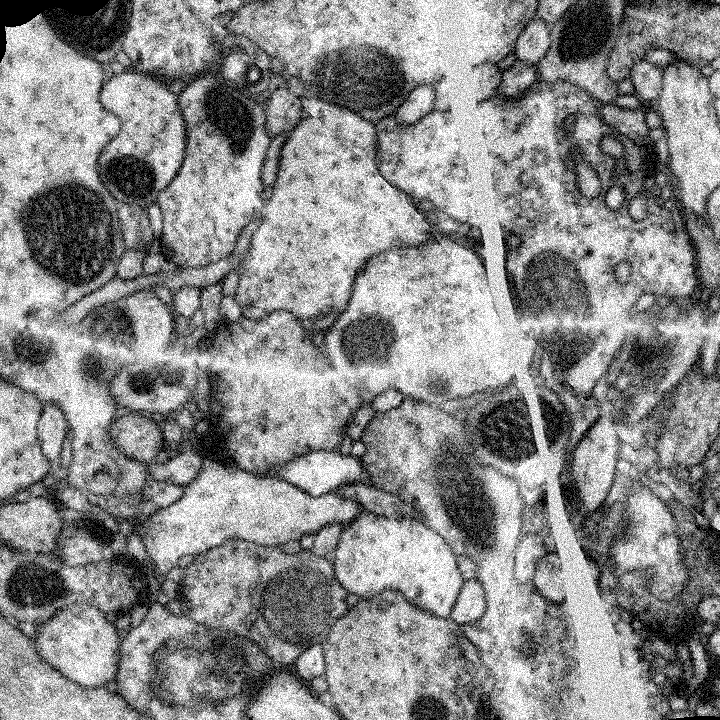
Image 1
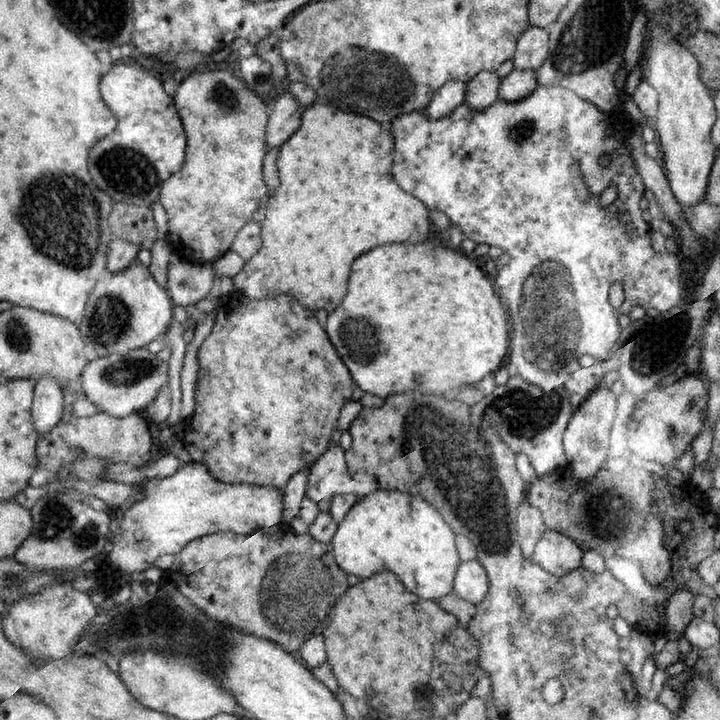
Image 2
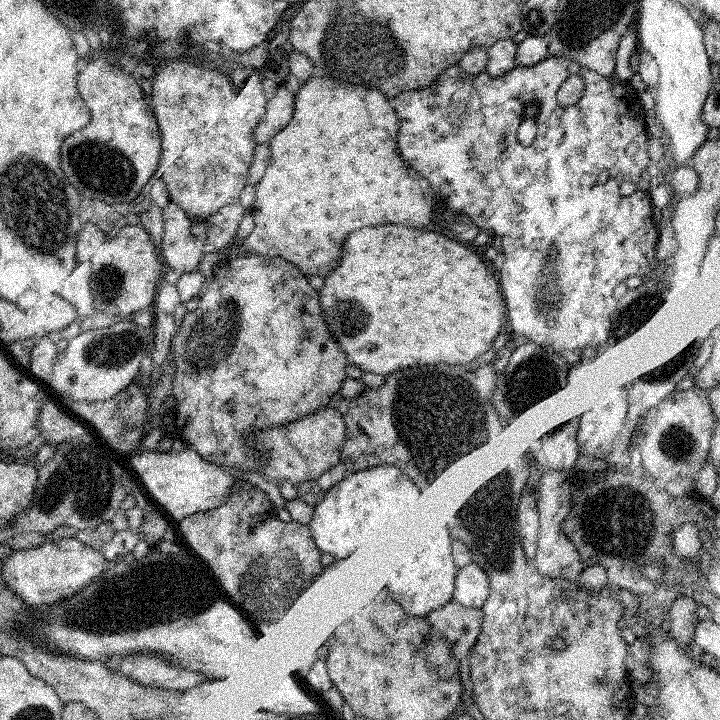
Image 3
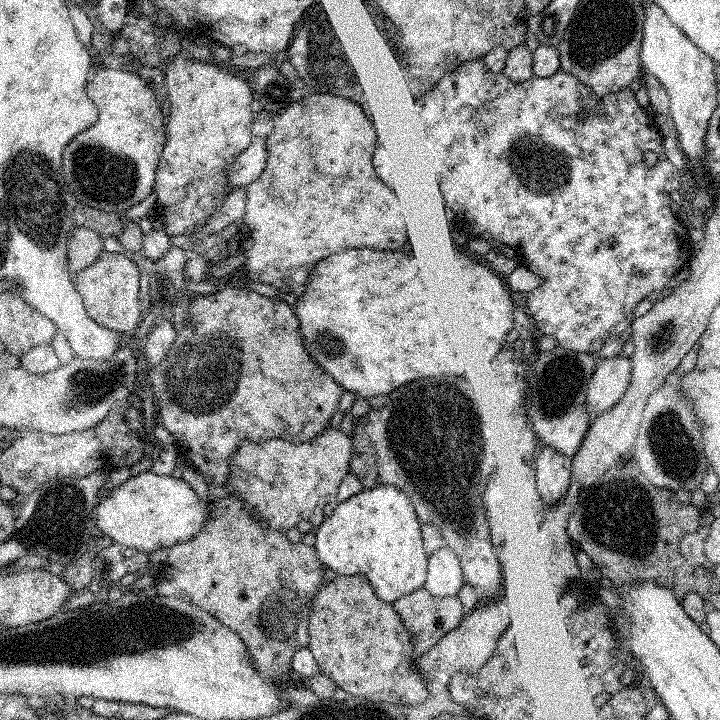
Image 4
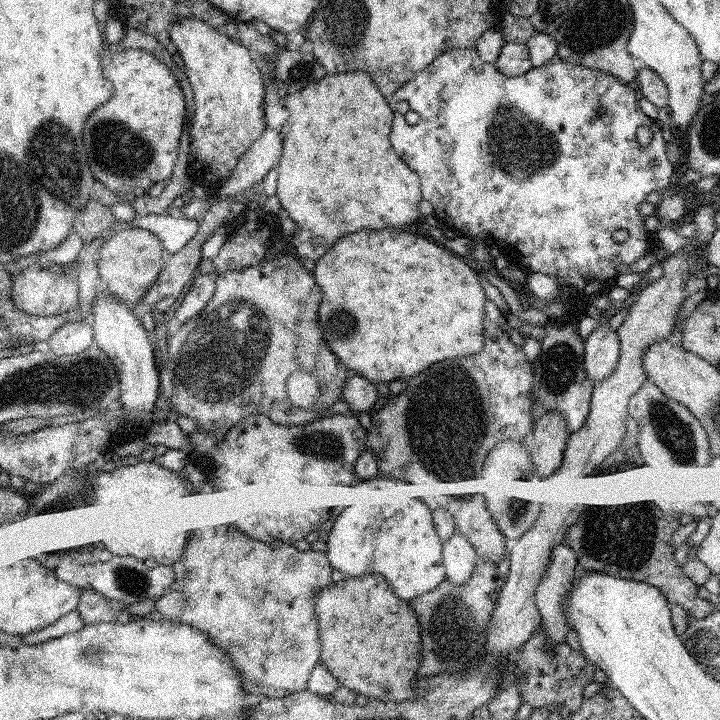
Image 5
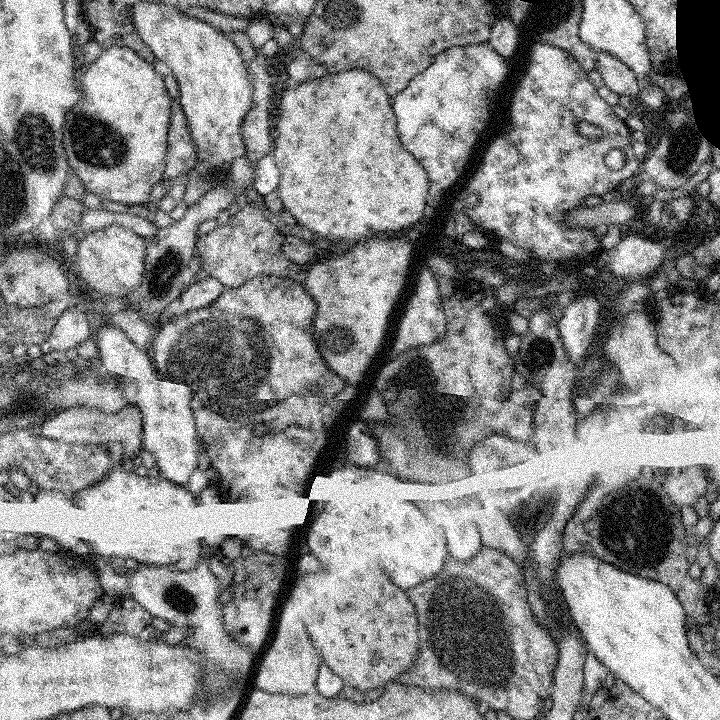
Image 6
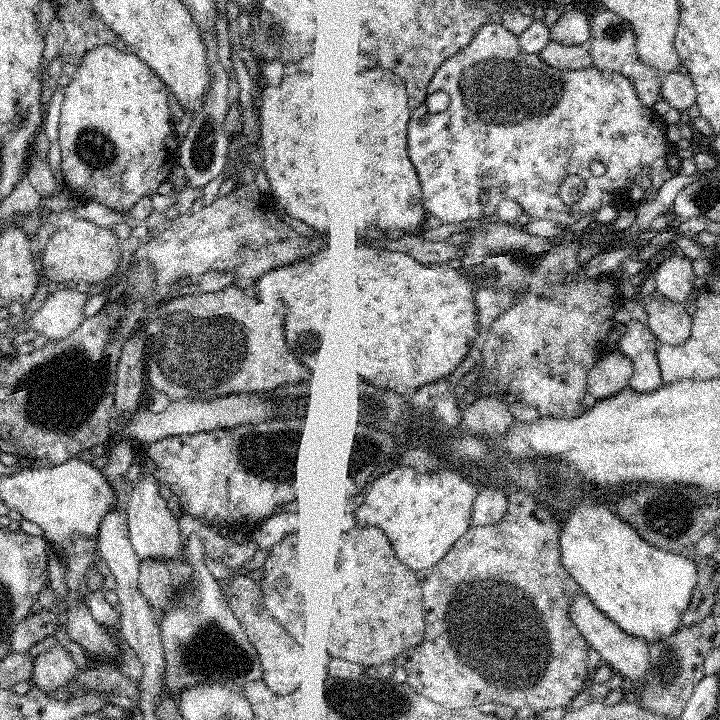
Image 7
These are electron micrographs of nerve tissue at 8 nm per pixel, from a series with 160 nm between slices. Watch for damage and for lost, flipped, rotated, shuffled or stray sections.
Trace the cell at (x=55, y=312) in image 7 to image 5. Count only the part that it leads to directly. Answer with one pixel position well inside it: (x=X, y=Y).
(x=73, y=338)

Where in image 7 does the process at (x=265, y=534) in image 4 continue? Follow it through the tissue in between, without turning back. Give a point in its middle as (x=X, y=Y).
(x=287, y=666)

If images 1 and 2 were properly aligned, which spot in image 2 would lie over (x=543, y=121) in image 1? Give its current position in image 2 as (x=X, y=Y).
(x=538, y=136)

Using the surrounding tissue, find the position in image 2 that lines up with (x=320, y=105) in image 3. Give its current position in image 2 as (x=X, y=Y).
(x=315, y=127)

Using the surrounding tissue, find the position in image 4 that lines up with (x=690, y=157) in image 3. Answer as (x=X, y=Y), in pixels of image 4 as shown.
(x=713, y=179)

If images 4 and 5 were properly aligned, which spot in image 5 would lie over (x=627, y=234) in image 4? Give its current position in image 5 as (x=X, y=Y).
(x=605, y=233)

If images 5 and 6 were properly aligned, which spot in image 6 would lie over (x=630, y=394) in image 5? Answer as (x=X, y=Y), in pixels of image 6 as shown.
(x=601, y=395)

